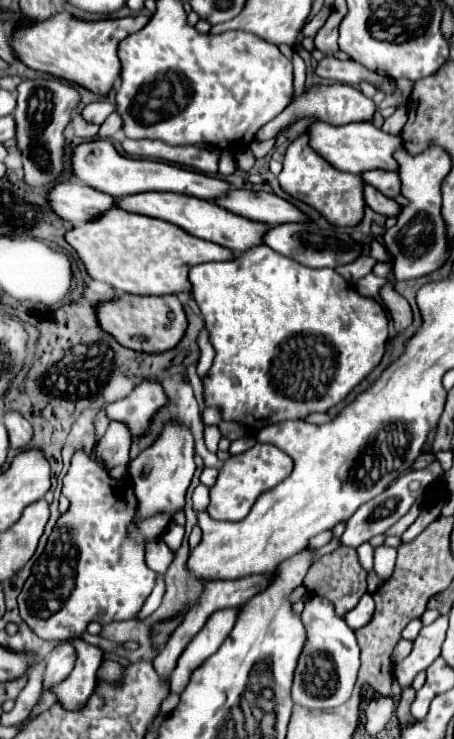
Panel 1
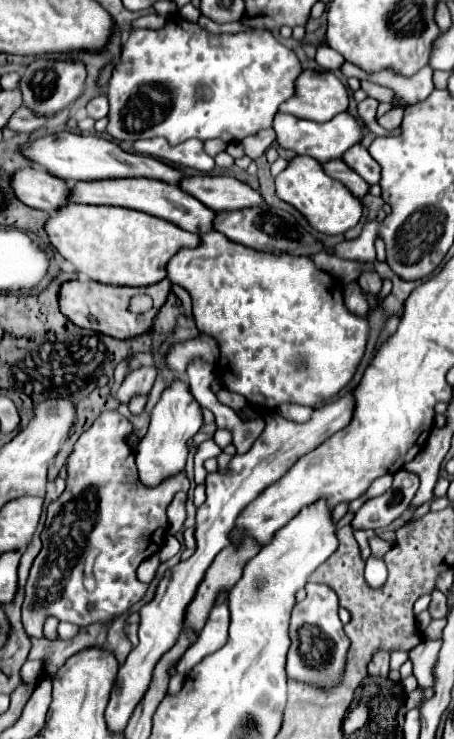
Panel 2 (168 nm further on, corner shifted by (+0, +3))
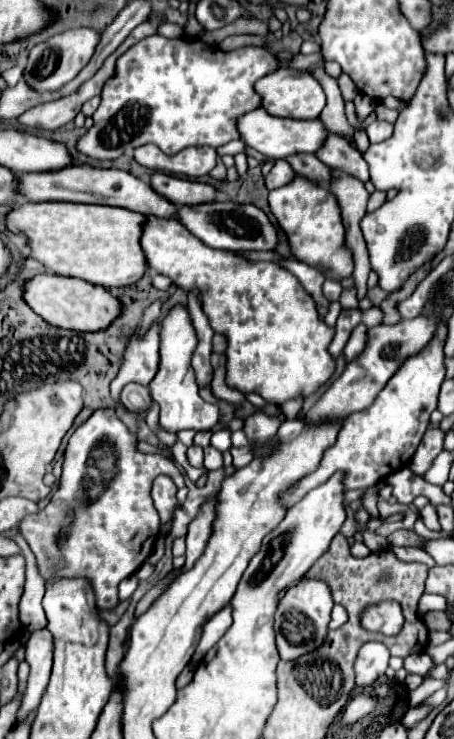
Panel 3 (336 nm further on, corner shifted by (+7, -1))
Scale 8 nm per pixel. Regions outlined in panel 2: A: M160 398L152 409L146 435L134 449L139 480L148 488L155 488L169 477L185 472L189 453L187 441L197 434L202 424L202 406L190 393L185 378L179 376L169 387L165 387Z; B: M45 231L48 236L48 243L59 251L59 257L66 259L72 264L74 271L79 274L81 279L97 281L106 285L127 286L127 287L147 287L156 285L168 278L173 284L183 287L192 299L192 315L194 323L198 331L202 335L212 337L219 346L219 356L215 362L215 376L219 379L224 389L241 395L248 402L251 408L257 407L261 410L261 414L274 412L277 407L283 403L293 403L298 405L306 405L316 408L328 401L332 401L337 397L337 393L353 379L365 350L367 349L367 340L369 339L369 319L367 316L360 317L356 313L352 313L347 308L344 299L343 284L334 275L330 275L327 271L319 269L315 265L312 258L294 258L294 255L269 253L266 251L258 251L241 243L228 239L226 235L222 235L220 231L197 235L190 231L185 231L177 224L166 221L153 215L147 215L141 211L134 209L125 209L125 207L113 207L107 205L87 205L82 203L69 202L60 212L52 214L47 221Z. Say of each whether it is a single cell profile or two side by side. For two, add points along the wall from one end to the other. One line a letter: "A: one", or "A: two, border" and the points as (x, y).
A: one
B: two, border (201, 236), (198, 246), (181, 248), (168, 261), (167, 277)

